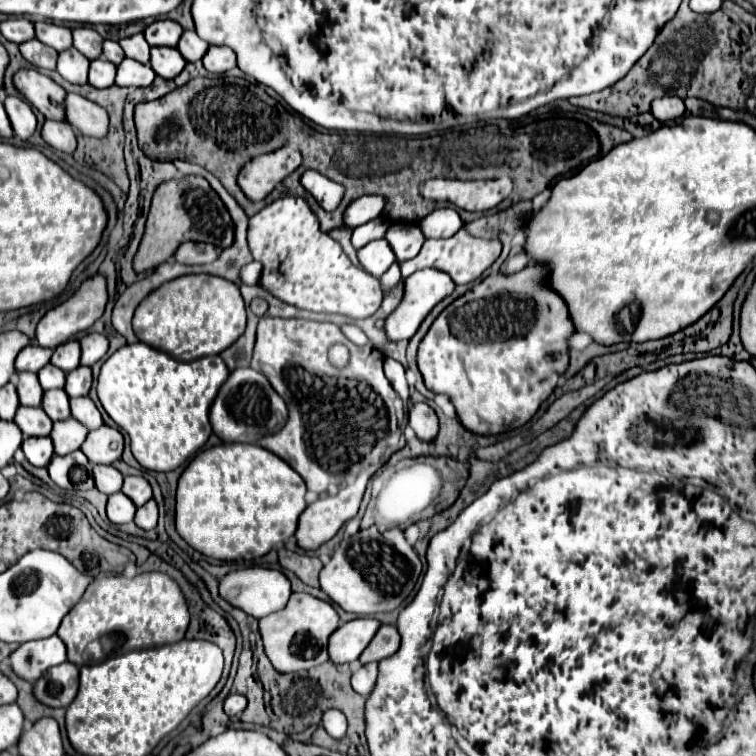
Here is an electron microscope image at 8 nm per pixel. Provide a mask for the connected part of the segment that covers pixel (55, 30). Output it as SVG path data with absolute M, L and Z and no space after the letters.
M49 21L35 23L35 37L55 51L65 51L71 47L71 29L65 25L55 25Z

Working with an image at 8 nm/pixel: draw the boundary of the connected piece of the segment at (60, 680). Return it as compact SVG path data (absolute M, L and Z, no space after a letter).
M65 661L41 675L33 685L33 695L47 707L67 707L79 689L79 667Z

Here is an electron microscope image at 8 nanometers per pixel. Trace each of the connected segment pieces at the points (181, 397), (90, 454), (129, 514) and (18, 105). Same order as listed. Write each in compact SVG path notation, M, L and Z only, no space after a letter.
M141 341L117 349L103 365L97 395L107 415L129 433L133 457L149 471L173 471L209 439L209 407L229 377L219 355L177 361Z
M103 425L95 431L89 431L85 443L81 445L81 451L91 463L111 465L123 453L123 435L119 433L119 429Z
M115 493L107 501L107 517L115 525L131 523L135 517L135 511L137 511L137 507L125 493Z
M7 97L5 109L11 119L15 135L27 141L35 133L35 127L37 127L37 119L35 119L35 113L31 111L31 105L19 97Z

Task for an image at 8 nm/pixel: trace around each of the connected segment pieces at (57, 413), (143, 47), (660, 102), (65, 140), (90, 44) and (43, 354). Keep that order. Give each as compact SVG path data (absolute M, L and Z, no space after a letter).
M63 389L45 391L41 407L49 415L51 421L63 421L63 419L67 419L71 415L71 411L69 411L69 397L67 397L67 393Z
M137 33L133 37L127 37L127 39L121 39L119 45L123 47L125 55L139 61L139 63L149 63L149 43L145 41L143 33Z
M659 97L651 105L651 113L659 121L677 119L677 117L681 117L685 113L685 105L683 105L683 99L679 99L679 97Z
M47 119L43 129L41 129L41 135L45 139L47 145L59 149L59 151L65 151L65 153L73 153L75 147L77 147L77 137L75 137L75 131L73 127L67 123L67 121L53 121L53 119Z
M77 27L73 29L73 47L83 53L89 61L101 57L101 43L103 43L103 37L93 31L93 29L87 29L87 27Z
M35 343L27 345L15 359L15 371L21 373L21 371L31 371L31 373L37 373L39 369L43 369L49 359L51 359L51 349L43 349Z

